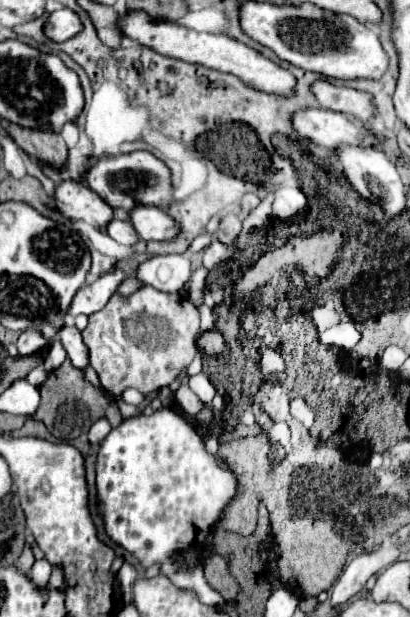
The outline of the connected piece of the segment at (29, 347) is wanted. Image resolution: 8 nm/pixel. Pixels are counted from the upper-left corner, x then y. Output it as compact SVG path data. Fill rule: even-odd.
M25 330L21 332L19 340L17 340L17 350L19 350L19 356L31 356L31 354L37 354L39 350L43 350L47 346L47 340L43 336L37 336L37 332L33 330Z

